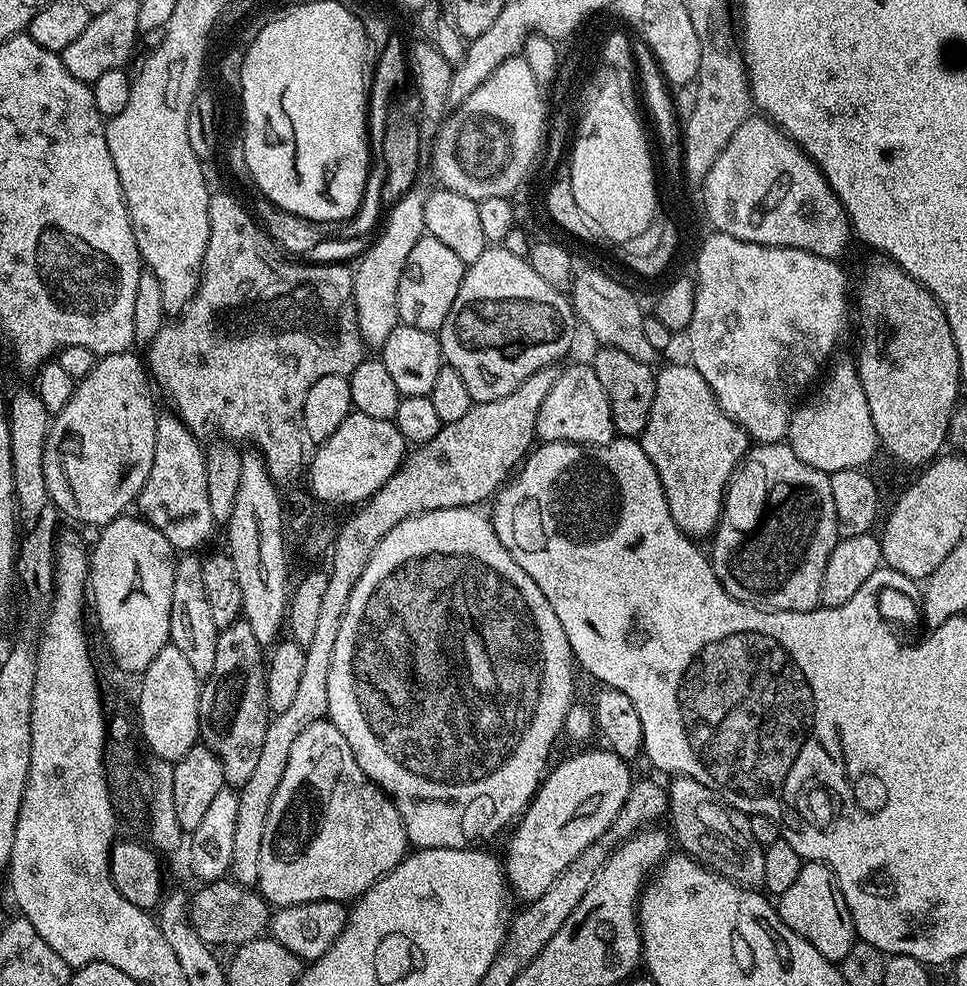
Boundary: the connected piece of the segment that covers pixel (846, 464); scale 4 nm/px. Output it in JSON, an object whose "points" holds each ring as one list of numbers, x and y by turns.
{"points":[[853,361,838,363,818,388,793,411,787,443,798,458,823,472,863,469,868,466,864,464,871,462,876,448,878,452,878,441,857,365]]}

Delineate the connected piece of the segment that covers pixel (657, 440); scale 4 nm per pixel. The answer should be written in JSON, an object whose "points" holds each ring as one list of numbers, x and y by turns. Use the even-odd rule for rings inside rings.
{"points":[[691,363,668,364,656,372,654,406,650,406,646,430,638,439,642,450,646,450,646,458,650,458,650,462,654,462,654,470,658,470,658,478,662,482,662,490,666,494,666,502,670,506,670,514,674,514,676,525,687,536,711,537,716,531,716,525,720,523,728,483,732,481,736,467,749,450,750,437,720,409,706,378,702,378,702,374,698,374]]}

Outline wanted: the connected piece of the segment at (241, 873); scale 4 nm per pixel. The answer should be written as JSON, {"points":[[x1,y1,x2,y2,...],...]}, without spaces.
{"points":[[556,366,543,368,530,374,530,378,526,378,518,390,506,394,506,398,473,403,472,408,466,410,466,415,458,418,458,422,443,425,438,434,430,438,430,442,419,445,413,451,416,453,413,456,411,453,400,469,369,500,353,511,356,513,345,522,340,533,339,530,335,533,330,547,332,565,326,568,328,582,325,596,322,597,314,638,304,650,306,663,298,691,289,708,275,713,269,719,256,767,250,778,246,778,246,782,238,788,240,797,231,870,237,884,252,886,259,881,266,814,270,814,270,802,274,802,278,782,282,782,282,774,286,774,290,749,298,739,298,734,314,726,314,722,325,719,332,707,330,662,334,662,334,642,338,642,338,630,342,626,346,606,350,604,350,594,354,594,354,586,358,586,358,578,362,578,362,570,366,570,378,542,382,542,382,538,386,538,394,526,412,516,421,516,424,512,434,510,476,508,483,500,491,501,533,447,537,439,538,410,542,410,542,402,546,394,550,394,550,386,554,386,560,373,561,369]]}

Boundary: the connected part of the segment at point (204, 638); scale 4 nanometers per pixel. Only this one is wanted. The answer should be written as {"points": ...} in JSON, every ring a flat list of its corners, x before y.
{"points":[[184,554,177,559,174,570,174,598,170,602,170,643,190,661,194,674,201,678,214,670,214,650,218,629,206,602,206,586,202,586,202,560,196,554]]}

